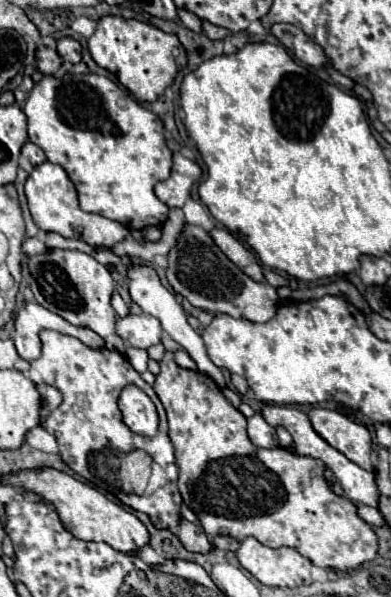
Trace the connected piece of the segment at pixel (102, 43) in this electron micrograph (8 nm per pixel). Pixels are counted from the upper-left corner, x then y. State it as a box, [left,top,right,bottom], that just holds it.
[87,17,179,103]

